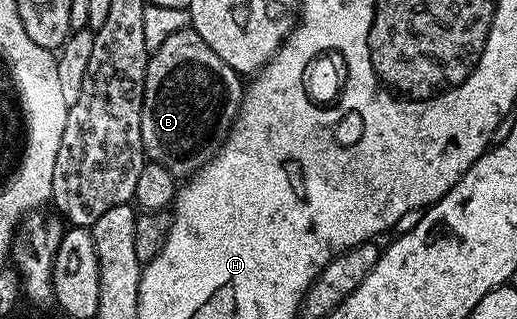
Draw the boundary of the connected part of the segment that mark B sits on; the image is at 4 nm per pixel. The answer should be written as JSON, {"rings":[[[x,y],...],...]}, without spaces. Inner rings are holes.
{"rings":[[[186,28],[171,32],[157,50],[149,55],[149,63],[145,69],[145,91],[143,92],[143,108],[141,109],[141,139],[148,157],[164,166],[176,167],[176,162],[185,162],[193,158],[197,146],[202,142],[209,146],[220,143],[227,134],[237,112],[240,109],[243,82],[240,82],[238,71],[230,68],[222,58],[215,56],[197,33]]]}

